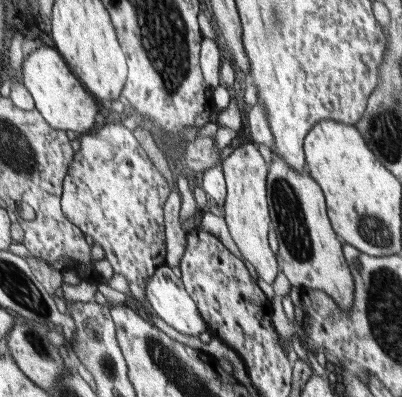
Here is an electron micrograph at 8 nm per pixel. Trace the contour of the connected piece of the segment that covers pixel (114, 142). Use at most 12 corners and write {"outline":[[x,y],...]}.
{"outline":[[123,125],[79,137],[63,213],[135,303],[165,263],[167,179]]}

